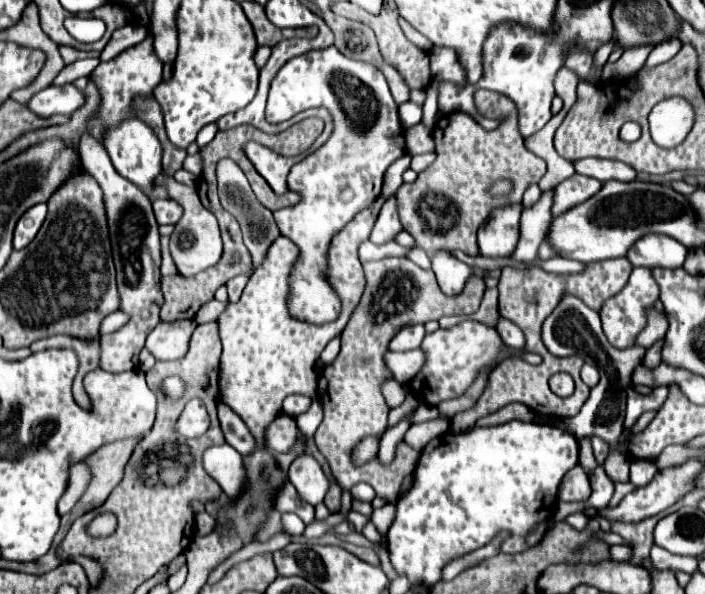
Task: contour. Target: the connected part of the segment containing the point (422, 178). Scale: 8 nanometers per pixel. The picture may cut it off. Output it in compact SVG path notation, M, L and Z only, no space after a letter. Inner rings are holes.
M450 114L434 126L436 160L418 174L412 184L402 184L396 192L402 228L416 240L416 246L428 254L438 248L462 250L470 256L478 254L476 230L488 220L488 214L504 204L522 200L524 190L538 182L546 172L546 162L536 154L526 160L524 142L514 140L514 116L506 116L508 126L486 132L466 114ZM496 180L510 180L512 192L502 198L492 198L488 188Z

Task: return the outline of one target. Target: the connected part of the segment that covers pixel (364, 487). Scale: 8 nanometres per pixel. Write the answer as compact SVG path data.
M360 482L360 484L356 484L356 486L351 489L351 495L354 496L354 498L358 498L358 500L372 502L372 498L376 496L376 492L372 490L372 486L370 486L370 484L364 484L364 482Z

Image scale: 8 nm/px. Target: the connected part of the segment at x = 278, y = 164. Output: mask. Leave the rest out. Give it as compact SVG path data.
M248 142L244 146L244 152L246 156L252 160L254 168L260 172L260 176L270 184L270 188L276 192L276 194L284 194L288 190L286 186L286 176L290 172L290 168L300 162L304 154L298 154L298 156L292 156L292 158L286 158L286 156L280 156L276 152L272 152L270 148L266 146L260 146L258 142Z

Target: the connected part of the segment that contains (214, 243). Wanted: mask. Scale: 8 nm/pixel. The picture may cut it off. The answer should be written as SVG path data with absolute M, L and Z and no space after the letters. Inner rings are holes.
M164 170L160 176L156 176L156 186L164 186L168 196L178 202L184 210L182 218L174 224L174 232L170 234L170 254L172 260L182 276L194 276L210 266L214 266L220 256L222 256L222 240L220 240L220 230L218 222L212 216L210 210L206 210L202 204L198 204L198 194L194 186L186 186L176 182L172 176L168 176Z

